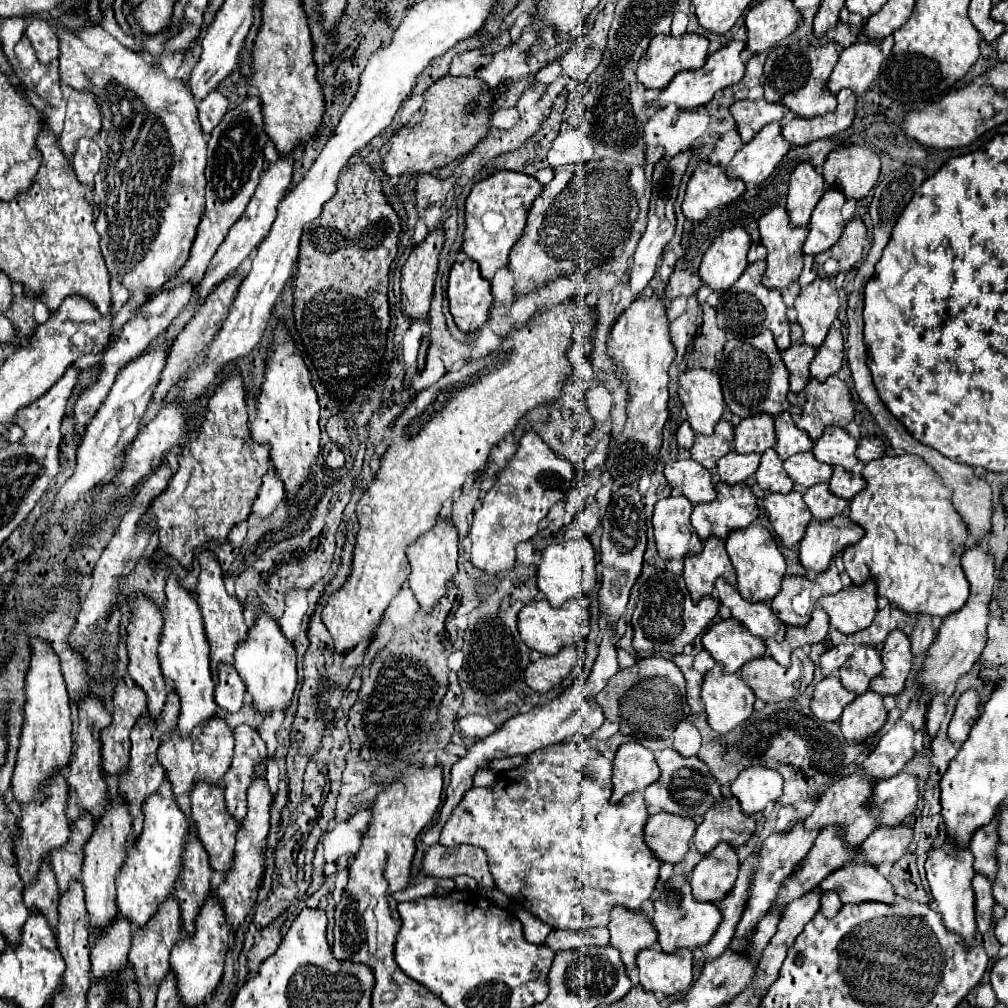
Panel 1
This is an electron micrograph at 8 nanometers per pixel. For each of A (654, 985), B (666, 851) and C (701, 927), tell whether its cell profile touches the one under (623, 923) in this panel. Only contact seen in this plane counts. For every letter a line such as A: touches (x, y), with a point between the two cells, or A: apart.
A: touches (639, 951)
B: apart
C: touches (656, 931)

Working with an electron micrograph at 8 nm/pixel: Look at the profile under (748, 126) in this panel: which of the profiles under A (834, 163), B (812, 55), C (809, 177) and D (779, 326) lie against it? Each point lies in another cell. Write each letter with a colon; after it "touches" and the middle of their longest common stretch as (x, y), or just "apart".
A: apart
B: touches (775, 101)
C: apart
D: apart

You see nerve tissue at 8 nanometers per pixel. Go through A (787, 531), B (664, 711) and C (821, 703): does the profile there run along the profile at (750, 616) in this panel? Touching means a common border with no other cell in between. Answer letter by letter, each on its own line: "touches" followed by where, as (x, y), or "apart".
A: apart
B: apart
C: apart

